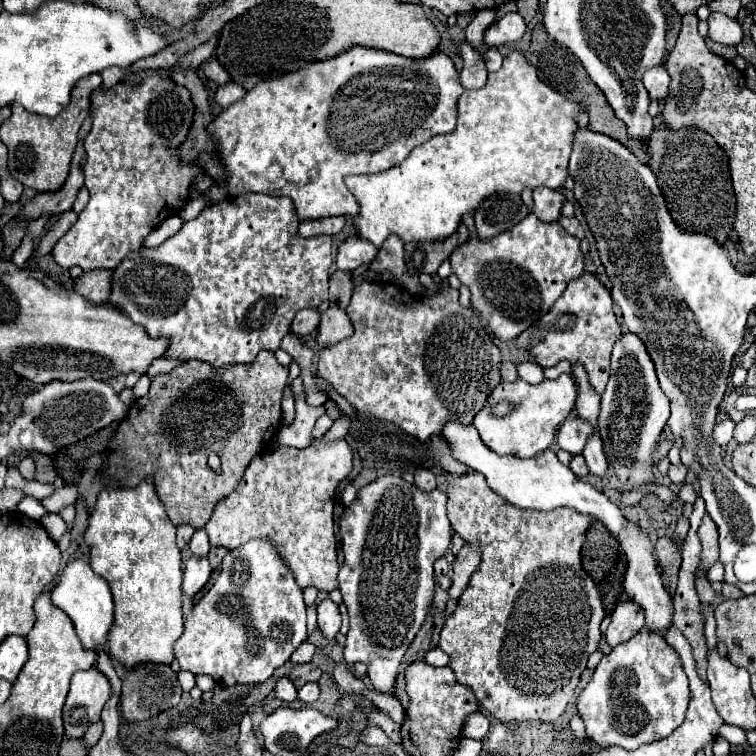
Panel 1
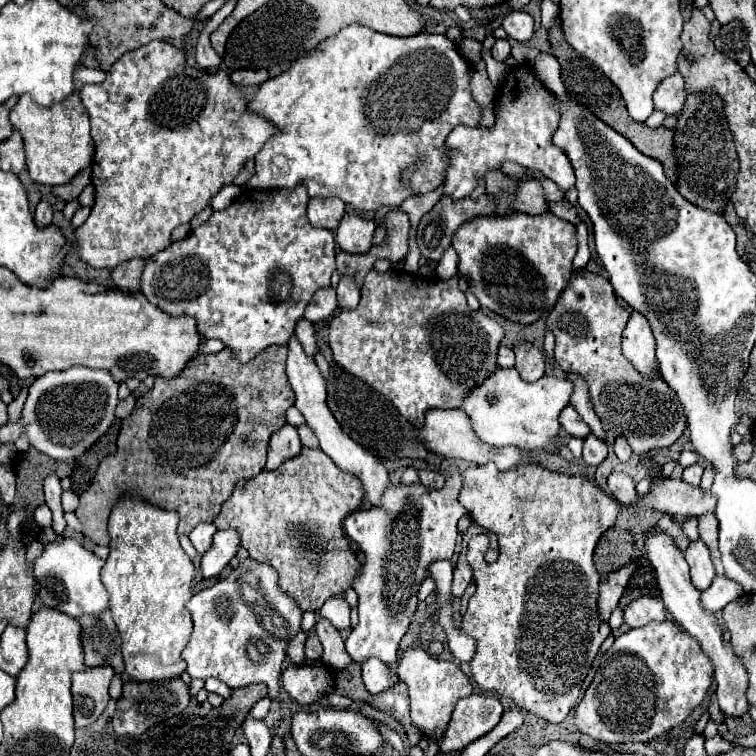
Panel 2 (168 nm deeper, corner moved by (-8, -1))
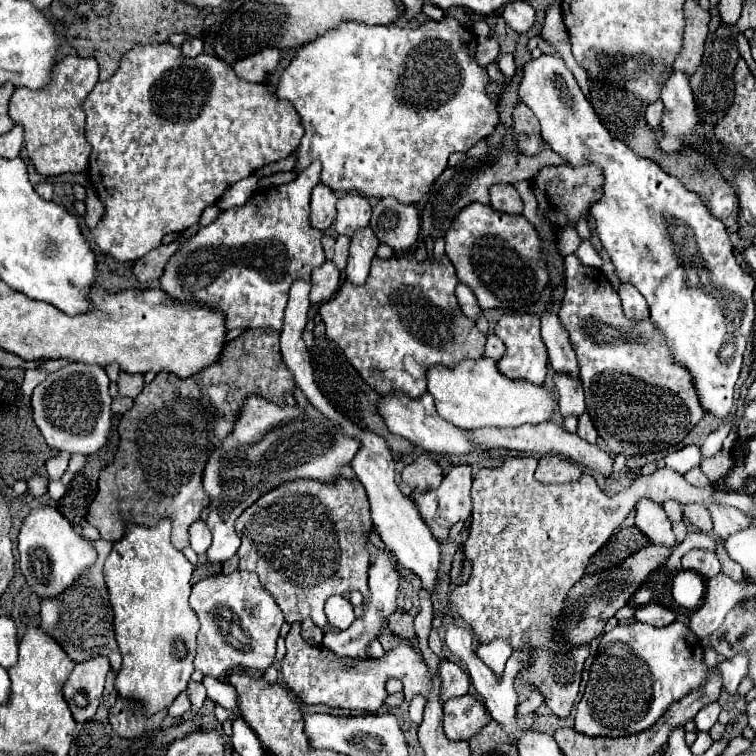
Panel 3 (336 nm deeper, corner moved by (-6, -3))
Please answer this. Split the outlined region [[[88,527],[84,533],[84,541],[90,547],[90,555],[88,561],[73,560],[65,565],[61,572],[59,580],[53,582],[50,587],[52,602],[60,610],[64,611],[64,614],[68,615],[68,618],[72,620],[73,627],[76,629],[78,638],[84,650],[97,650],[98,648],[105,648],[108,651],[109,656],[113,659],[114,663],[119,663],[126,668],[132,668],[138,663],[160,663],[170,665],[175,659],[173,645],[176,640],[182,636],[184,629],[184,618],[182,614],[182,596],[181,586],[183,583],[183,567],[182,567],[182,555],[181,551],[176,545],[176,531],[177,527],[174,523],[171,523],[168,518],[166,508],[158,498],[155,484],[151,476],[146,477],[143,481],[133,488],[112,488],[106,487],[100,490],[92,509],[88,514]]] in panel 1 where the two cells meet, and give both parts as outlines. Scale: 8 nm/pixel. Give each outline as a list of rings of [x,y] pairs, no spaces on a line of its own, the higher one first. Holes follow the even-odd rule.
[[[146,477],[133,488],[106,487],[100,490],[87,521],[84,541],[90,547],[89,565],[108,583],[114,599],[114,624],[110,628],[106,651],[114,663],[126,668],[145,662],[170,665],[175,659],[173,645],[184,629],[182,555],[176,545],[177,527],[171,523],[158,498],[153,478]]]
[[[80,558],[68,562],[63,568],[59,580],[50,587],[52,602],[72,620],[84,650],[106,649],[114,624],[114,599],[108,583],[96,575],[88,561]]]

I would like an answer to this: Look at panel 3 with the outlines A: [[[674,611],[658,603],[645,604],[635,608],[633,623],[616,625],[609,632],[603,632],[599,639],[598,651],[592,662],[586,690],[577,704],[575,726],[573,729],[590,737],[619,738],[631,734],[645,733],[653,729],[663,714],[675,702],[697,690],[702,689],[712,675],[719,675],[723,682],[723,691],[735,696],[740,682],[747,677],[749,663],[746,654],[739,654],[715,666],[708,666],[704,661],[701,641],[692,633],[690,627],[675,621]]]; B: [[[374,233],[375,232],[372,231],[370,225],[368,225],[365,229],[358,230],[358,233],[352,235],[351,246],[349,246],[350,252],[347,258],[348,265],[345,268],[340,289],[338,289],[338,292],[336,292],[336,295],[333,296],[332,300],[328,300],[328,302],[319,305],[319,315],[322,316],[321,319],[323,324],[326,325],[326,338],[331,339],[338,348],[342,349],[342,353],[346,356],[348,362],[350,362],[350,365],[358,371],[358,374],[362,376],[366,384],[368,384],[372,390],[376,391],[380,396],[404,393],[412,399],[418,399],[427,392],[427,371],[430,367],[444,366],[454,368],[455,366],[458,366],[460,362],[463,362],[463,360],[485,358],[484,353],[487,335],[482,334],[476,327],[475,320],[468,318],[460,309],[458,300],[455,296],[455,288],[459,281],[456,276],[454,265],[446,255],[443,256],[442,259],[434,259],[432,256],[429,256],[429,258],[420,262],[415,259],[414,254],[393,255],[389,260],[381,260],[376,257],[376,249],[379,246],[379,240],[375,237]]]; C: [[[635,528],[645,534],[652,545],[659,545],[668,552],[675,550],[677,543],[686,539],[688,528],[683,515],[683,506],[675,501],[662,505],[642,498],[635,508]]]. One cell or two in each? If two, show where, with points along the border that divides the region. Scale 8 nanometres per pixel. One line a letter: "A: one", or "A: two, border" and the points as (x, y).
A: two, border (634, 620), (654, 626), (665, 626), (675, 621)
B: two, border (375, 256), (371, 260), (367, 277), (362, 285), (354, 285), (349, 281), (343, 280)
C: two, border (662, 505), (661, 507), (671, 524), (677, 542)

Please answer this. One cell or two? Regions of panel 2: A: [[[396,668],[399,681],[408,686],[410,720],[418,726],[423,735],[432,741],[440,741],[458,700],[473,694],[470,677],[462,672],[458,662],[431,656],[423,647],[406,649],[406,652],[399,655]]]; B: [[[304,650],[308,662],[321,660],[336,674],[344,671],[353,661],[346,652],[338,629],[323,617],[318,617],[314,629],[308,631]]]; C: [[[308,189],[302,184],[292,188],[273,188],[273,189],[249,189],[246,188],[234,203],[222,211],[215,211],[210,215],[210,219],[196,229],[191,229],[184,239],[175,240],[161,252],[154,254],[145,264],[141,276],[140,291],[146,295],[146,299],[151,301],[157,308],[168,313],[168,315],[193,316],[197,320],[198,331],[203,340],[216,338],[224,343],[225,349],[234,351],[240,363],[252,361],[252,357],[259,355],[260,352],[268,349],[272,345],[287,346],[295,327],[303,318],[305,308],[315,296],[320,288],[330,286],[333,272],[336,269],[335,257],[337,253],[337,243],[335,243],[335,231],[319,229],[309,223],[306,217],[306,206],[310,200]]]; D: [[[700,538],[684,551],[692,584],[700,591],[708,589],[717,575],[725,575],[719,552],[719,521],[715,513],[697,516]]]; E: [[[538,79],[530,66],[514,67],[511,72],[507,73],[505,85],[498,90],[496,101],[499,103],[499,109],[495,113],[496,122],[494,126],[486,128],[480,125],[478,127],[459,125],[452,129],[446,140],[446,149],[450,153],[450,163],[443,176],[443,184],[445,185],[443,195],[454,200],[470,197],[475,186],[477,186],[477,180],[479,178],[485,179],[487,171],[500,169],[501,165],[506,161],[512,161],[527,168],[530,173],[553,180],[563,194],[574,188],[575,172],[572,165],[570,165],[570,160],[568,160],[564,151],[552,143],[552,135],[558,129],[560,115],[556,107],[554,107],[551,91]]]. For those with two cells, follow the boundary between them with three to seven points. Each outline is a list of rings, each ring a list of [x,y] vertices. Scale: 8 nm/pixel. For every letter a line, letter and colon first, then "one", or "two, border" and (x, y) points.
A: one
B: two, border (314, 629), (322, 647), (321, 659)
C: one
D: two, border (698, 539), (705, 543), (717, 574)
E: one

